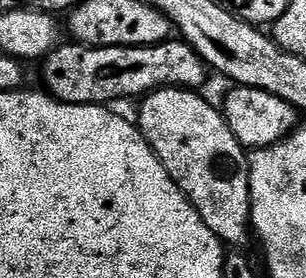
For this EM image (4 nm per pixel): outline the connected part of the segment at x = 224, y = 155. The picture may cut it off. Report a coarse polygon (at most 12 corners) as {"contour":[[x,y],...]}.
{"contour":[[202,93],[137,125],[227,248],[253,238],[249,154]]}

